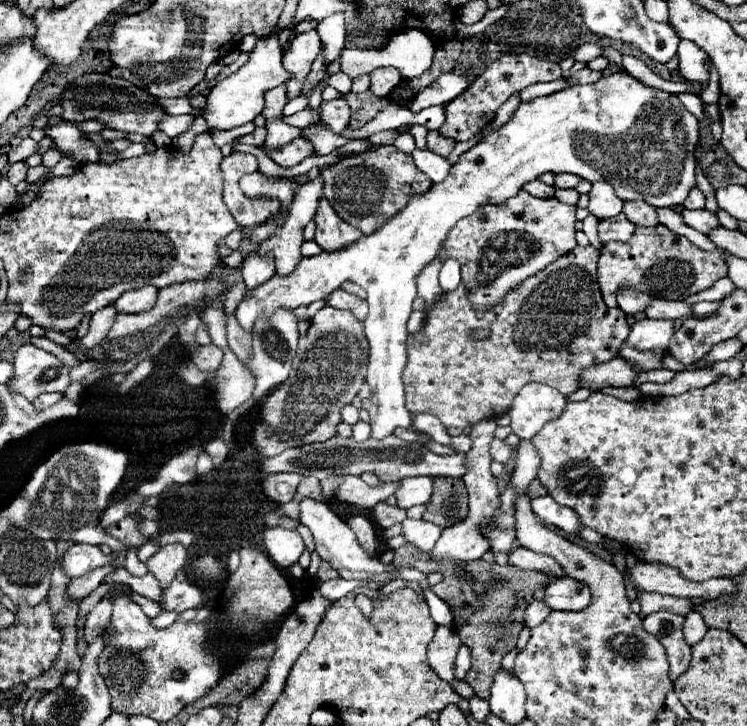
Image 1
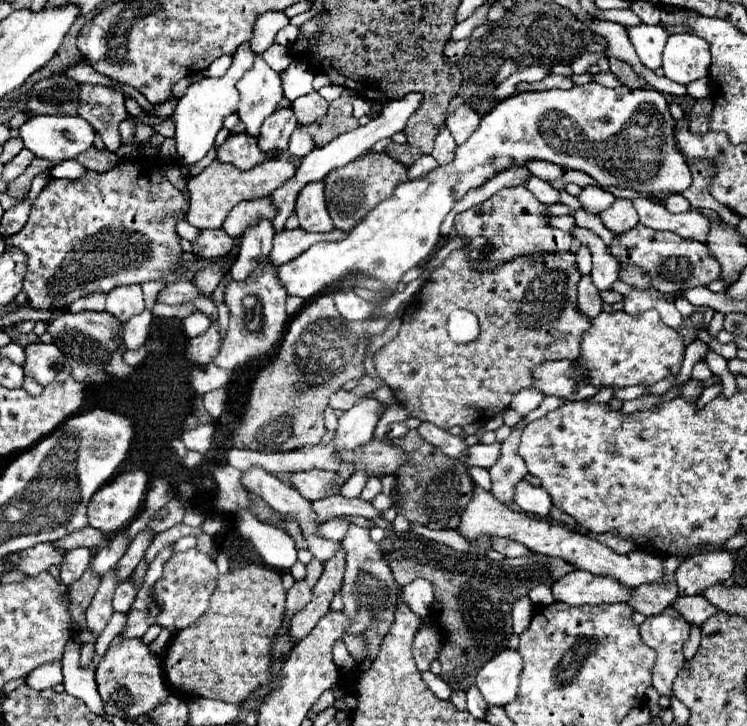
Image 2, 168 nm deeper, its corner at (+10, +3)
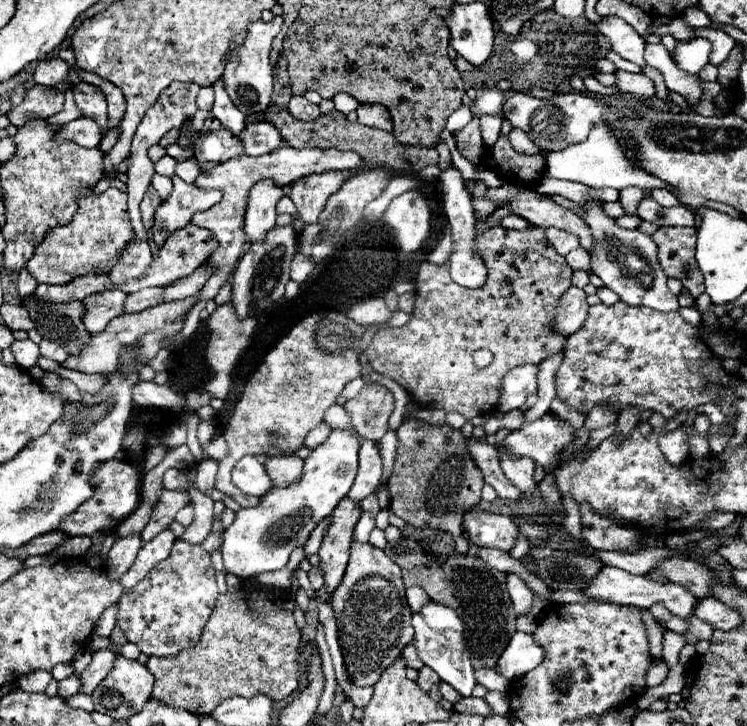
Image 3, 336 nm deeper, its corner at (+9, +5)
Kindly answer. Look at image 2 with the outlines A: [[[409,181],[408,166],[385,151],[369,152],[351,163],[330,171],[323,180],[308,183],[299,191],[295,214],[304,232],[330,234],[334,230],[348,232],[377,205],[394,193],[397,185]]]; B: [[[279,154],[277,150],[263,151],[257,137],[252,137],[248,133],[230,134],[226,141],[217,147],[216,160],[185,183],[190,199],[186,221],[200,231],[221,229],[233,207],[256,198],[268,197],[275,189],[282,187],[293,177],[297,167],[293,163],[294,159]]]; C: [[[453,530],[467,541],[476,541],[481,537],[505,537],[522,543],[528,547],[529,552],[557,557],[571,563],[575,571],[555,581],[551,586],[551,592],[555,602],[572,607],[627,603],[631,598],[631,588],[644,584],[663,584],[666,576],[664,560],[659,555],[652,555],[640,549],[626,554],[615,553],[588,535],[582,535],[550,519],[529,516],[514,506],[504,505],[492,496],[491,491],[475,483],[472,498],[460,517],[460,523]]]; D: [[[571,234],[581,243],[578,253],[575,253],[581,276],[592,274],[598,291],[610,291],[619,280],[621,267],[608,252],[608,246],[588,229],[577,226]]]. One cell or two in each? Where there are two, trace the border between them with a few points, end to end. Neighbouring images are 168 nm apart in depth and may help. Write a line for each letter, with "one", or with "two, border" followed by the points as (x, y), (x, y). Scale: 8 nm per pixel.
A: two, border (323, 180), (325, 205), (331, 218), (332, 226), (335, 229)
B: two, border (279, 156), (265, 159), (246, 169), (241, 169), (227, 162), (221, 162), (216, 158)
C: two, border (575, 570), (587, 570), (599, 576), (612, 576), (624, 586), (630, 588)
D: two, border (581, 245), (585, 244), (591, 254), (590, 272)

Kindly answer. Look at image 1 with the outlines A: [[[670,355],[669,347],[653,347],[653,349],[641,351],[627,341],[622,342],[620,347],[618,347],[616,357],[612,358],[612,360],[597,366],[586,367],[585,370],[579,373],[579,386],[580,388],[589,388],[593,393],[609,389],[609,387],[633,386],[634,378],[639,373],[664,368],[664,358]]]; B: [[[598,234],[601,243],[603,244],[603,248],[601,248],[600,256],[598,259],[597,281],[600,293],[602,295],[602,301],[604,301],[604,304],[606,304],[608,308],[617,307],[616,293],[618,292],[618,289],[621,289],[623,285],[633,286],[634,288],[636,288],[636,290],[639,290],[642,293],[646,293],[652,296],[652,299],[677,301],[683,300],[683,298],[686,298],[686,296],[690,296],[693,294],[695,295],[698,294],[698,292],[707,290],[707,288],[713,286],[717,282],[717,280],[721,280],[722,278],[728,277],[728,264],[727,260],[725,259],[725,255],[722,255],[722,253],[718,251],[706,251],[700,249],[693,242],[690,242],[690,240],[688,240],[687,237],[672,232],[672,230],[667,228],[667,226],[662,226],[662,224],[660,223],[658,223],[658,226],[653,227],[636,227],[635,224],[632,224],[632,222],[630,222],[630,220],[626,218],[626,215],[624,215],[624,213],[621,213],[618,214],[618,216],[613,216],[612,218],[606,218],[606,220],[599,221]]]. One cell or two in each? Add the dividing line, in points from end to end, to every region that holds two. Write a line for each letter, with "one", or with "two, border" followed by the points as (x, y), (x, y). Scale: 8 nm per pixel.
A: two, border (616, 356), (621, 357), (638, 373)
B: two, border (637, 227), (627, 240), (610, 240), (603, 245)

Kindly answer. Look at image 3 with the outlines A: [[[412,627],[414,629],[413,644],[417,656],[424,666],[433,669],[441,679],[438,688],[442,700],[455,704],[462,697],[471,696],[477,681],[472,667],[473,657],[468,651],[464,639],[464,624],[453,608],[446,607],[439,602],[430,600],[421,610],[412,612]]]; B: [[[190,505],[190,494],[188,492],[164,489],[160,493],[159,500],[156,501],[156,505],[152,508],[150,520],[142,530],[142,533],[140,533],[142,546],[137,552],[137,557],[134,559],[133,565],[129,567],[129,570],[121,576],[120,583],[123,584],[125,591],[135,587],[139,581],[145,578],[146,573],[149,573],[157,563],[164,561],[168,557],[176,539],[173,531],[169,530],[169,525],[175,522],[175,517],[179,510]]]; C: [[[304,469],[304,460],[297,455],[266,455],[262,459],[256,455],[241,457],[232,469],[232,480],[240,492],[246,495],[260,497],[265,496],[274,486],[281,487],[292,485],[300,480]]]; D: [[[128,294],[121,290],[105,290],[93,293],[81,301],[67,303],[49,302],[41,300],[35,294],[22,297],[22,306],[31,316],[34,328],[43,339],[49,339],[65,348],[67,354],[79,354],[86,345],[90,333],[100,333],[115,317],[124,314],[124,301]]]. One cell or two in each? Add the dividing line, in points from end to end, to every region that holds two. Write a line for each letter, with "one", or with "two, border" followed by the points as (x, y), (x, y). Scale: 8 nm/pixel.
A: two, border (441, 681), (448, 682), (462, 695)
B: two, border (168, 528), (166, 527), (161, 530), (150, 540), (142, 544)
C: two, border (262, 458), (264, 471), (273, 486)
D: two, border (82, 302), (83, 314), (81, 320), (84, 327), (90, 332)

